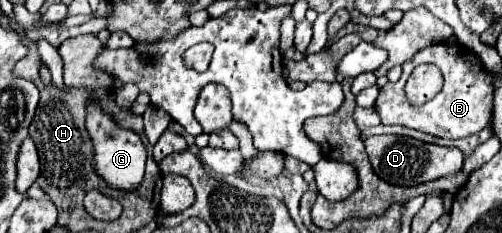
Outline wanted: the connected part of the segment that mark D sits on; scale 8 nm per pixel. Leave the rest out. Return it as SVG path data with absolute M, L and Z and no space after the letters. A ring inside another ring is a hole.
M368 136L364 140L368 160L372 164L372 170L390 184L400 186L416 186L426 180L436 180L446 174L456 174L462 170L464 158L458 148L444 148L434 144L424 144L414 138L404 136Z

